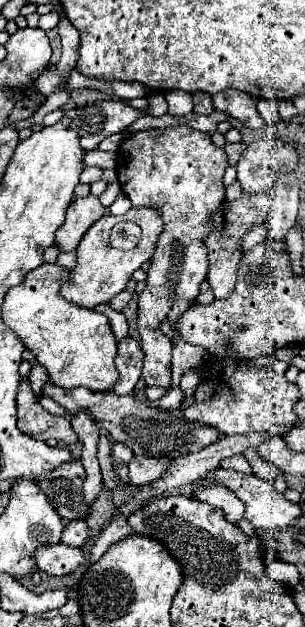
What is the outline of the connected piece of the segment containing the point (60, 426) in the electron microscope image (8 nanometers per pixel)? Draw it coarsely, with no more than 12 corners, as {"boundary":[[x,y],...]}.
{"boundary":[[28,379],[18,389],[18,429],[38,441],[78,443],[70,417],[50,415]]}

